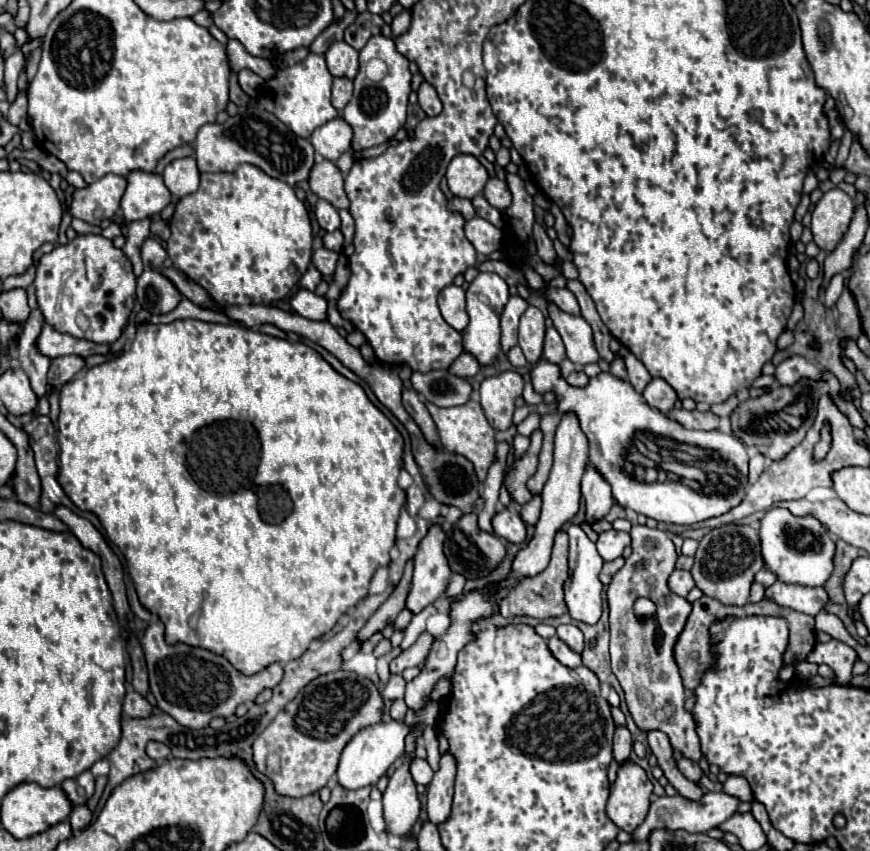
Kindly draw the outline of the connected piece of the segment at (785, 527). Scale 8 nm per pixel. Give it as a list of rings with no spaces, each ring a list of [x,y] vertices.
[[[772,508],[760,520],[760,540],[764,564],[778,576],[778,580],[800,586],[824,586],[830,578],[834,542],[826,528],[812,516],[796,518],[784,508]]]

